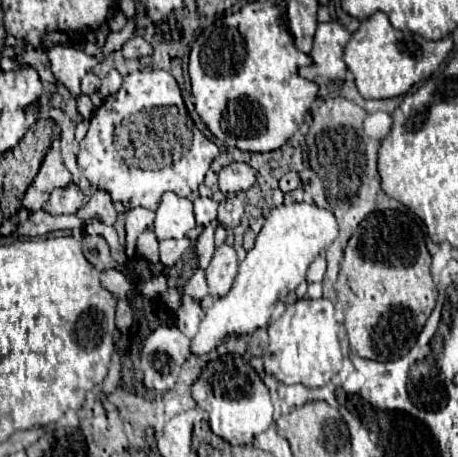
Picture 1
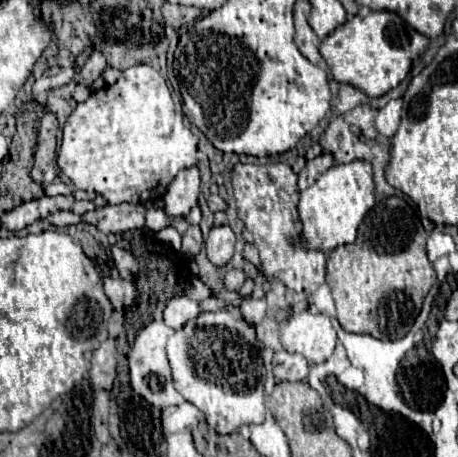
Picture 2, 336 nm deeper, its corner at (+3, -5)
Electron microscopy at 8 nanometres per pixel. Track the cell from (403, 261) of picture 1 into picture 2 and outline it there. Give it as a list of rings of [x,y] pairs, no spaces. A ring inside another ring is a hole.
[[[387,197],[387,199],[381,199],[365,215],[355,243],[341,245],[329,253],[327,285],[331,287],[331,293],[337,305],[337,319],[343,331],[371,335],[381,341],[395,341],[409,333],[415,317],[421,311],[423,299],[427,297],[429,289],[435,283],[435,271],[427,259],[425,241],[427,241],[427,233],[421,225],[419,213],[405,199]]]

